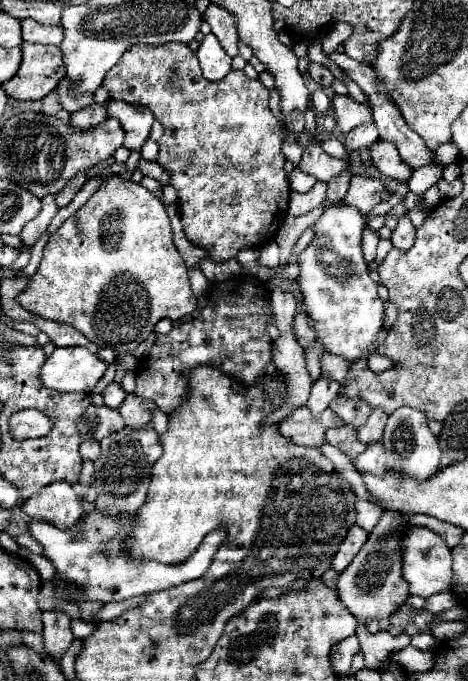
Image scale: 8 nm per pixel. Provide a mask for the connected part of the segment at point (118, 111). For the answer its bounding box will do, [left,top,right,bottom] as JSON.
[108,100,154,150]

